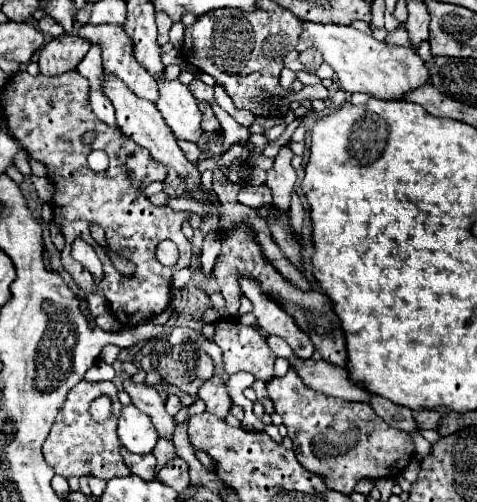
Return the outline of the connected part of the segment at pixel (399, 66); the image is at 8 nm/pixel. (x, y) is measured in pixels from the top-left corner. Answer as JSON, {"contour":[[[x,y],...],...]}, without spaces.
{"contour":[[[304,22],[304,36],[314,42],[314,48],[322,52],[324,62],[334,68],[338,82],[346,92],[366,92],[380,100],[402,100],[404,94],[428,84],[430,80],[426,64],[412,48],[388,46],[386,42],[378,42],[370,34],[358,32],[352,26],[320,26]]]}

